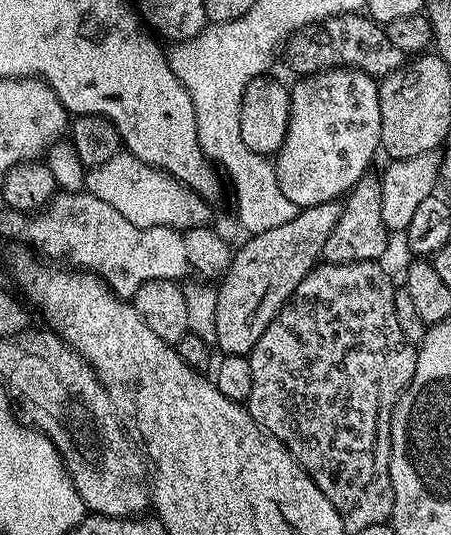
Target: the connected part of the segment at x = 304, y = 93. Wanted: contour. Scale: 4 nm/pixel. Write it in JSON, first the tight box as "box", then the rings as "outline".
{"box":[273,70,382,209],"outline":[[[328,70],[318,73],[315,76],[308,76],[297,81],[298,85],[290,88],[290,117],[288,118],[288,130],[281,133],[282,145],[280,150],[273,157],[274,173],[276,182],[280,186],[280,194],[292,202],[295,209],[311,208],[327,204],[333,200],[341,201],[352,189],[361,182],[363,176],[371,171],[370,163],[374,160],[374,155],[379,155],[382,139],[380,138],[380,106],[378,105],[378,84],[365,73],[356,70]]]}

